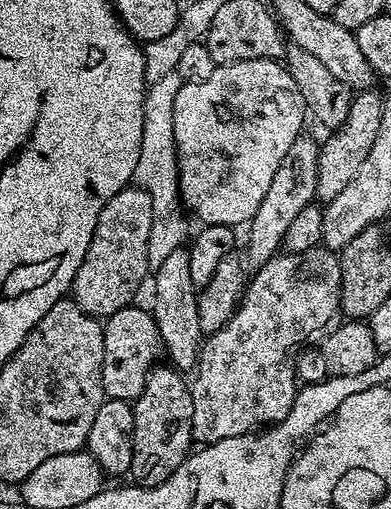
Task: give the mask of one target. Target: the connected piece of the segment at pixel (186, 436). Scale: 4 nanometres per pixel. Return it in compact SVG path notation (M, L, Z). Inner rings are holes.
M172 365L154 366L145 379L141 395L132 400L134 413L133 452L128 474L139 487L154 487L188 459L193 438L193 392L186 376Z

